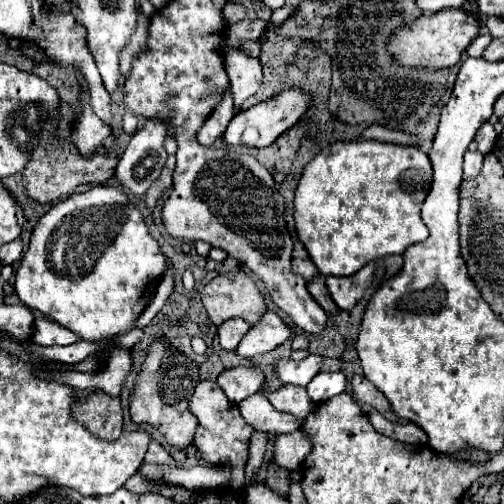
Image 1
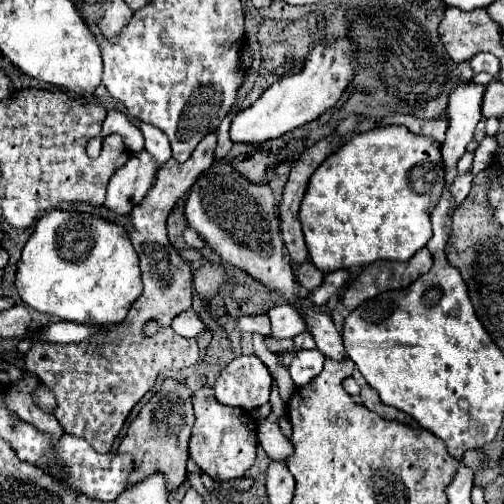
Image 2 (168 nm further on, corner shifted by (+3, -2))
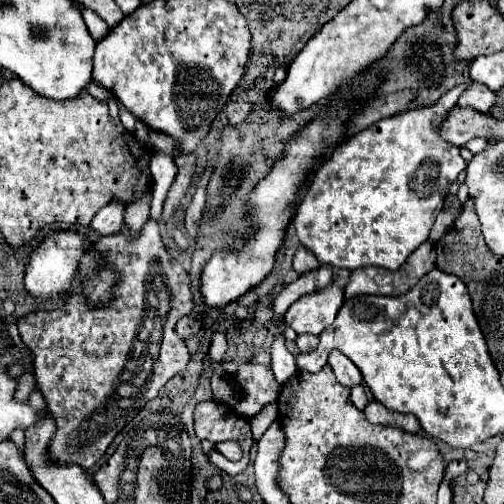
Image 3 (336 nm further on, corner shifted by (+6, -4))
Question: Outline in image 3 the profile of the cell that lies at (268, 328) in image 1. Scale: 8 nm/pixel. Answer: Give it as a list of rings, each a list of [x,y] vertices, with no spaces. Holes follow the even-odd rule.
[[[330,284],[324,290],[318,290],[296,300],[284,314],[284,324],[296,330],[298,334],[300,332],[320,334],[326,326],[334,322],[342,302],[344,302],[342,288]]]

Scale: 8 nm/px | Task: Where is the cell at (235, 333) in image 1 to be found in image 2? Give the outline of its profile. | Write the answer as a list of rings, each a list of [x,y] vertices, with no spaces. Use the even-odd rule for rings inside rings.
[[[266,313],[241,316],[237,320],[237,326],[241,332],[259,332],[263,336],[271,334],[271,322]]]

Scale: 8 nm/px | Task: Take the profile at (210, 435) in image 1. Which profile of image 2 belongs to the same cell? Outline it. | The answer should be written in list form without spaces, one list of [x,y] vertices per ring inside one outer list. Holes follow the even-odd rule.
[[[209,386],[193,394],[193,410],[197,420],[189,440],[189,457],[215,482],[241,478],[256,460],[257,422],[253,414],[241,408],[223,406],[221,402],[217,402],[215,392]]]

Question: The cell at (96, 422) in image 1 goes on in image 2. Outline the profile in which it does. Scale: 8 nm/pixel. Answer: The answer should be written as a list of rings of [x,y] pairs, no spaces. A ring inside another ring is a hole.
[[[209,134],[209,138],[199,142],[187,162],[180,164],[170,158],[157,172],[157,182],[151,186],[145,200],[131,210],[129,220],[133,230],[129,232],[129,240],[139,254],[143,292],[137,302],[133,302],[127,318],[115,326],[101,326],[99,332],[75,344],[61,346],[35,340],[27,354],[27,370],[35,372],[55,394],[55,414],[65,432],[87,440],[99,454],[111,450],[129,412],[155,386],[157,376],[163,370],[179,370],[199,362],[197,340],[183,338],[171,328],[171,320],[179,312],[191,308],[193,280],[189,262],[175,252],[165,226],[167,216],[177,206],[179,198],[183,198],[197,178],[211,168],[215,146],[217,136]],[[151,320],[159,324],[159,332],[155,336],[147,336],[143,330]]]

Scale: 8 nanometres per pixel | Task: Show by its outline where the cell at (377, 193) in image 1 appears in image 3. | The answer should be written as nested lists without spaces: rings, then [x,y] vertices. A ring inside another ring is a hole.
[[[460,84],[430,108],[410,108],[398,116],[376,122],[374,126],[350,136],[346,142],[334,148],[330,158],[318,166],[306,194],[298,202],[292,224],[302,246],[310,250],[320,264],[348,270],[362,266],[398,270],[408,260],[410,252],[428,240],[430,228],[444,206],[444,196],[448,194],[450,184],[466,168],[460,148],[442,140],[434,126],[438,126],[446,112],[456,106],[458,96],[464,90],[466,84]]]

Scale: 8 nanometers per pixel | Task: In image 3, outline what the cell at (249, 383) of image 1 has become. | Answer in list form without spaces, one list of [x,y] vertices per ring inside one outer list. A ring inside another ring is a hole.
[[[244,362],[238,366],[234,380],[242,390],[242,398],[236,402],[234,410],[246,418],[256,416],[266,404],[278,402],[280,384],[274,380],[272,368]]]

